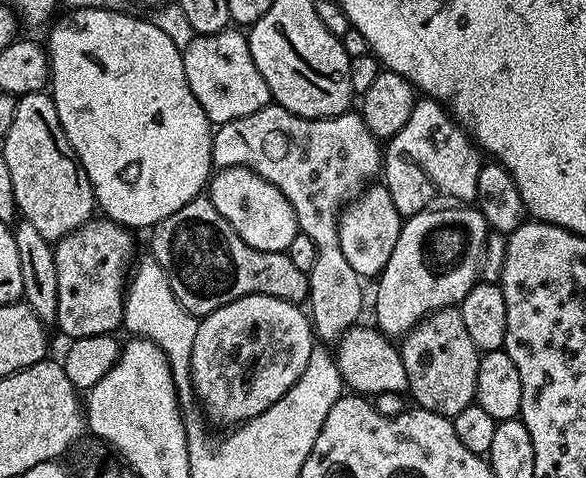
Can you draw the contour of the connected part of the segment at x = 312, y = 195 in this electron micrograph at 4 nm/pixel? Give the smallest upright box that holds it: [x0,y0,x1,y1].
[213,105,383,345]

